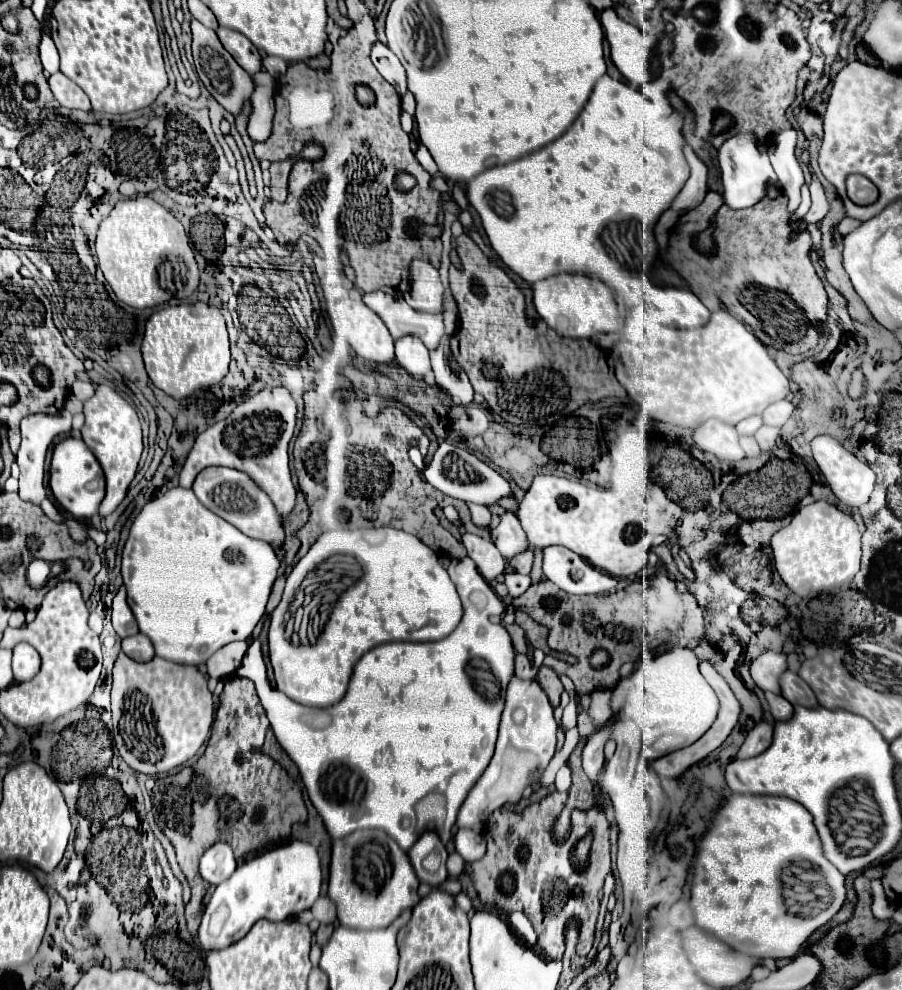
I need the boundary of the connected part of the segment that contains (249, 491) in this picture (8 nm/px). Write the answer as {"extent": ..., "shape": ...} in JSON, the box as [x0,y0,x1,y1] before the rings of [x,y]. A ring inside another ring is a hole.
{"extent":[192,468,284,544],"shape":[[[204,468],[192,486],[196,498],[214,514],[224,518],[226,522],[234,524],[240,532],[252,538],[260,538],[268,544],[282,544],[284,542],[284,530],[280,524],[280,518],[276,514],[274,504],[270,498],[240,470],[232,468]]]}

